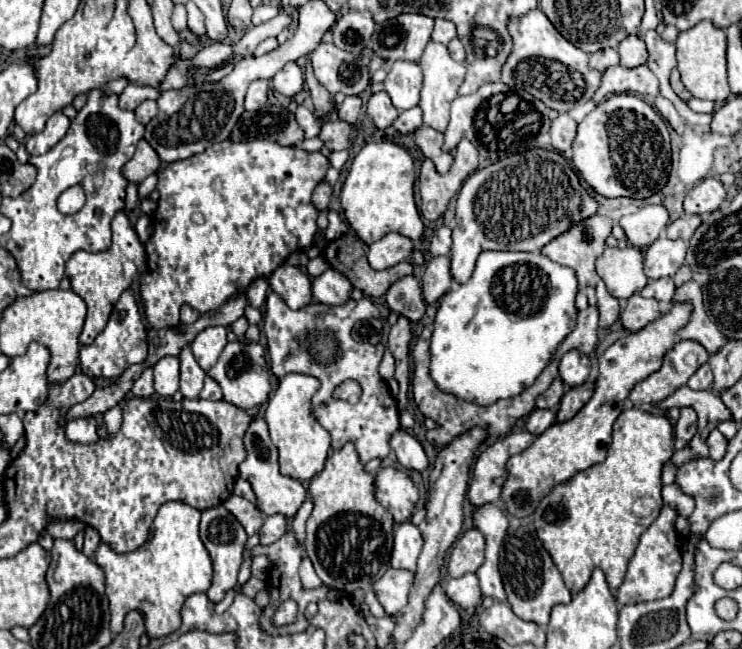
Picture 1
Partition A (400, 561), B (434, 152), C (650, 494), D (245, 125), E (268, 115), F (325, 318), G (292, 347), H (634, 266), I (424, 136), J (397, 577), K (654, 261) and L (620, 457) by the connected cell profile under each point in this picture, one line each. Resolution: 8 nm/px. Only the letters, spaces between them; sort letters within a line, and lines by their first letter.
A
B I
C L
D E
F G
H
J
K

